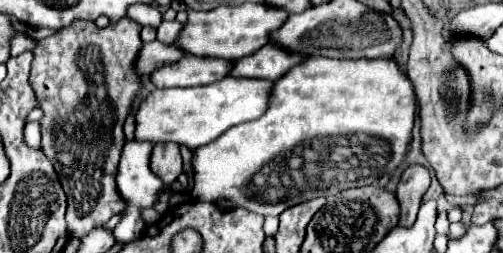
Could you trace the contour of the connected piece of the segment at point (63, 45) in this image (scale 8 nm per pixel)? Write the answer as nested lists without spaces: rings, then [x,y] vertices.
[[[128,17],[108,25],[106,29],[98,29],[92,21],[74,21],[56,35],[38,41],[38,47],[34,49],[30,85],[36,93],[40,109],[44,111],[44,117],[40,119],[42,151],[54,163],[54,169],[58,171],[60,183],[66,191],[66,225],[68,233],[74,237],[84,237],[84,233],[90,233],[94,227],[106,223],[112,215],[118,215],[126,209],[116,189],[116,165],[124,147],[124,119],[142,89],[140,75],[136,69],[132,69],[132,61],[136,61],[136,53],[142,45],[140,31],[142,25]]]

